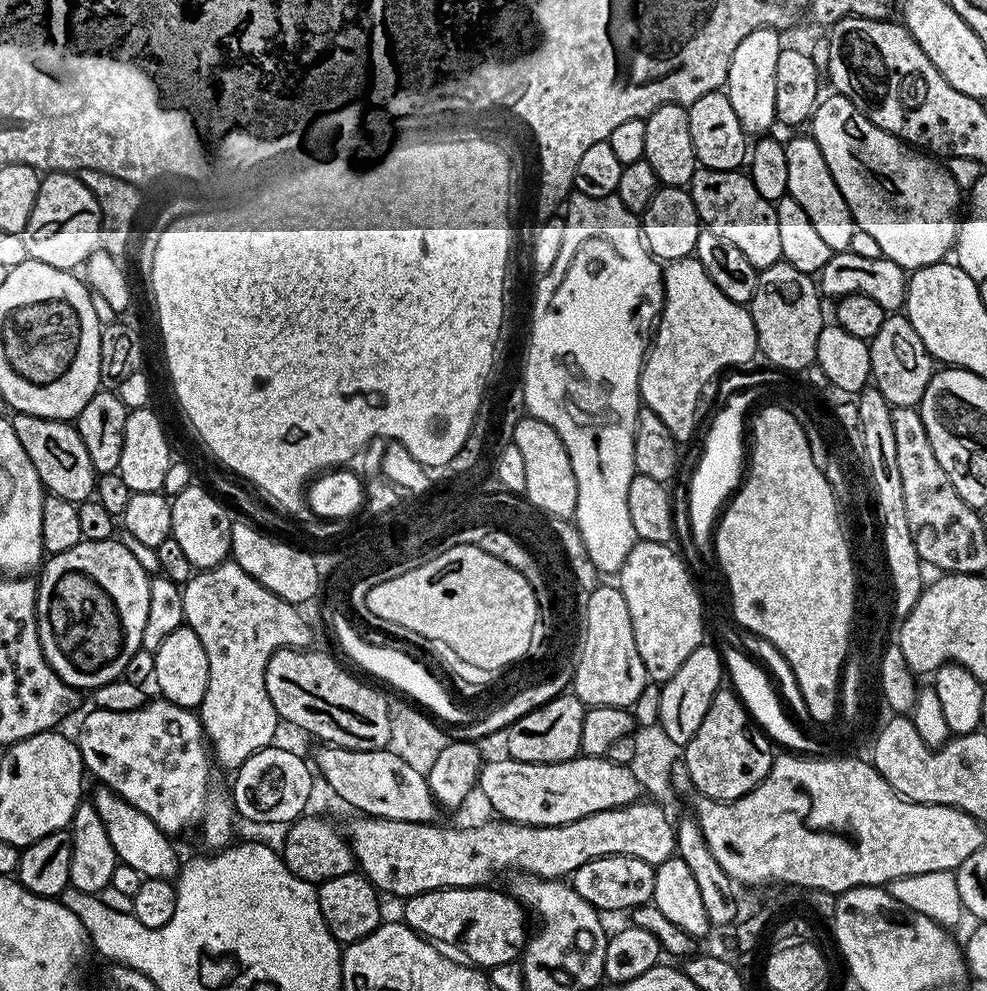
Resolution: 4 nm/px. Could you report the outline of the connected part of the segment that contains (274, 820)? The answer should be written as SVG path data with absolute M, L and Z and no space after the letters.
M269 746L250 754L250 758L246 758L246 762L235 769L230 804L239 815L241 812L246 819L256 824L288 826L305 815L304 807L312 796L314 772L309 761L307 764L298 753L276 747Z

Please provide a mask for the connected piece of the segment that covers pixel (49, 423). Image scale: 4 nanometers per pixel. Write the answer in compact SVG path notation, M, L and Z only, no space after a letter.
M25 412L15 413L11 422L14 434L18 434L18 442L22 442L22 450L26 450L26 458L34 462L38 478L51 495L66 498L74 505L79 505L93 495L98 474L92 468L90 454L86 454L82 438L71 423L31 416Z

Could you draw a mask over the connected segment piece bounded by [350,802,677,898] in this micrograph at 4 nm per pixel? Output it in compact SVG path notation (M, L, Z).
M637 802L635 804L627 804L621 808L614 810L602 810L590 814L586 818L578 818L569 824L562 826L534 826L532 824L513 824L511 820L503 818L497 819L497 824L476 824L473 828L439 828L439 823L429 822L426 824L415 824L414 822L402 822L401 820L378 820L370 816L361 815L360 820L356 820L352 824L352 836L350 832L350 843L352 846L352 855L356 857L359 871L367 876L368 881L372 883L381 893L389 892L392 896L401 896L407 898L417 896L423 892L430 890L438 890L439 888L474 888L484 886L489 883L491 876L496 876L499 872L508 872L507 874L527 874L530 876L541 876L543 880L558 880L561 878L571 877L574 870L578 870L578 866L582 866L586 862L590 862L594 858L602 858L603 856L629 856L630 858L642 858L642 862L650 865L658 865L669 860L677 851L676 849L676 829L670 822L666 822L662 808L655 802Z

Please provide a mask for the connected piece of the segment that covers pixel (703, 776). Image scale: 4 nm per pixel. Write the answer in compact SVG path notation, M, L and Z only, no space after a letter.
M724 686L714 694L694 738L683 745L682 762L688 767L693 789L699 795L712 800L737 800L766 778L772 769L772 748L773 741L754 723L744 701L731 687Z

